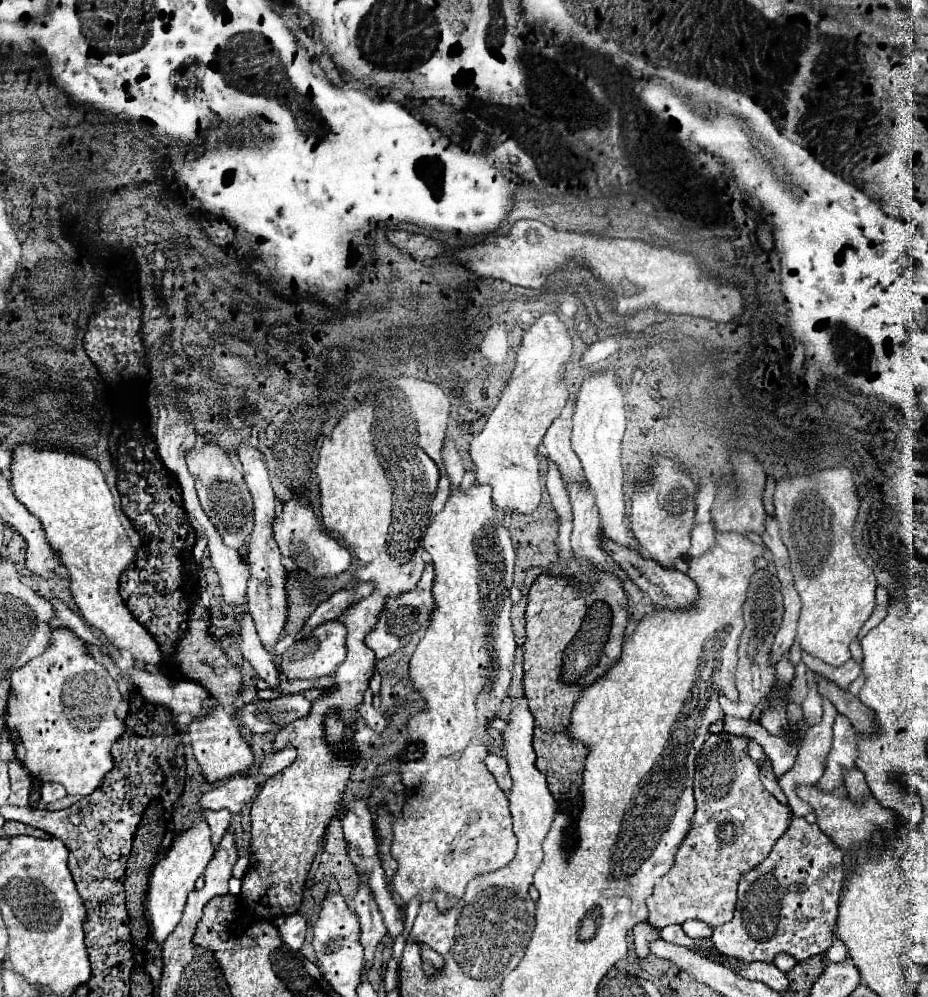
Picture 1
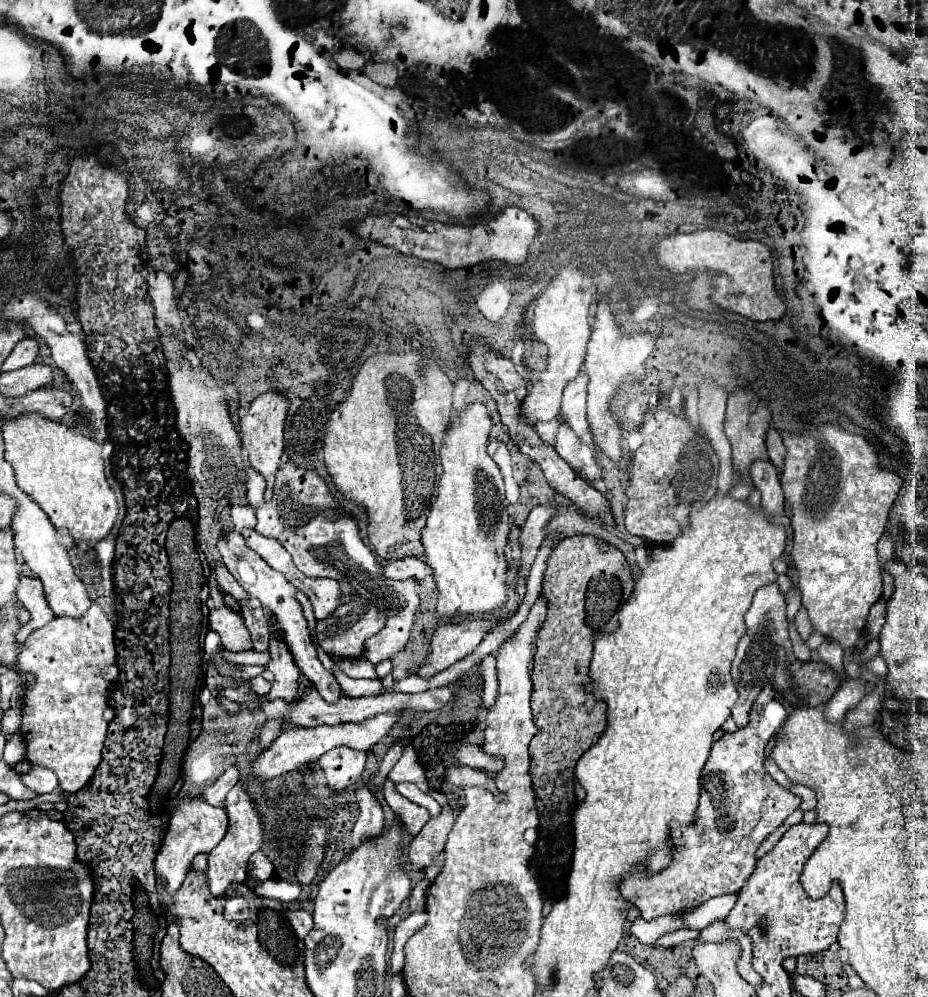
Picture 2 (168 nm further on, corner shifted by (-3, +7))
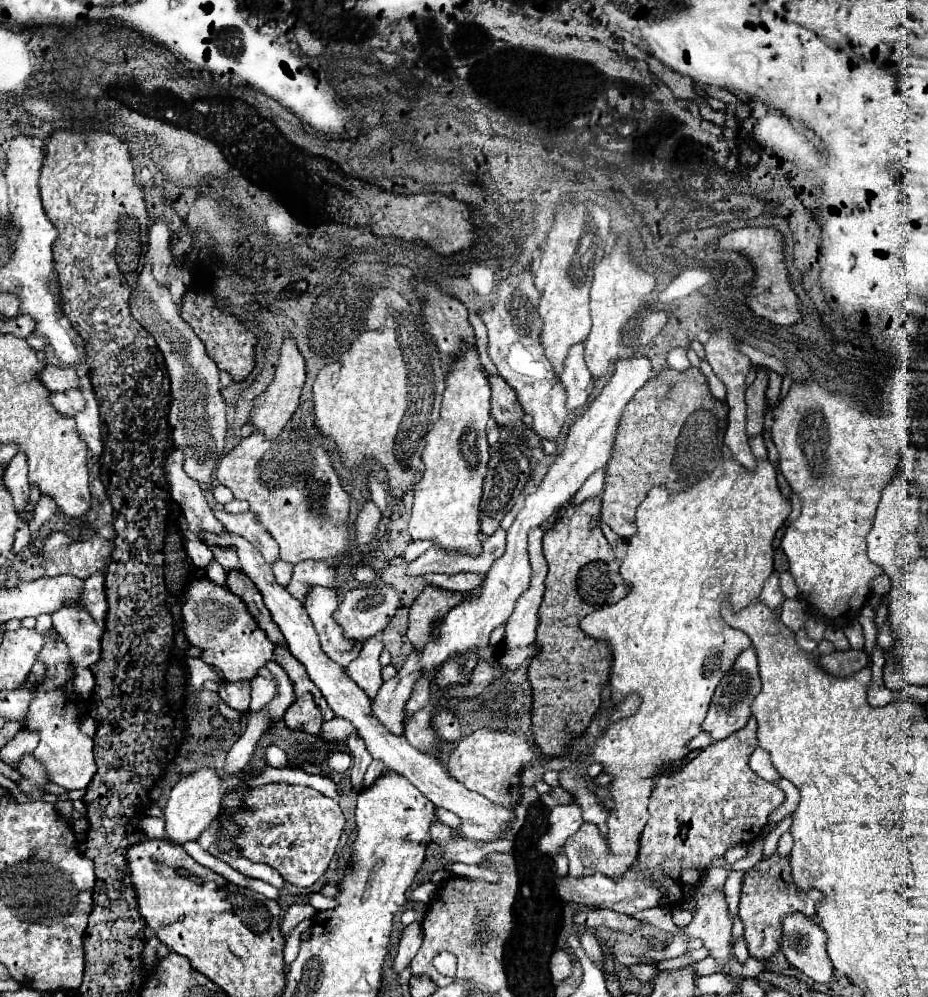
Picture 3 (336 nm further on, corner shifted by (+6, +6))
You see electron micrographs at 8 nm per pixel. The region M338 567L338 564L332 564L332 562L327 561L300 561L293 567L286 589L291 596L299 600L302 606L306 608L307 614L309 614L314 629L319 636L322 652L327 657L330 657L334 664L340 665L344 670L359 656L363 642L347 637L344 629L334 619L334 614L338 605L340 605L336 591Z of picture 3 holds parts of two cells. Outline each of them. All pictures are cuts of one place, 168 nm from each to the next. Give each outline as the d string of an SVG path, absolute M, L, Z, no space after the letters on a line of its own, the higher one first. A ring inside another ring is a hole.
M300 561L293 567L286 589L305 607L309 592L316 586L336 589L338 567L338 564L327 561Z
M316 586L309 592L305 608L319 636L322 652L344 670L359 656L363 642L347 637L335 621L334 614L340 605L337 594L336 589Z

